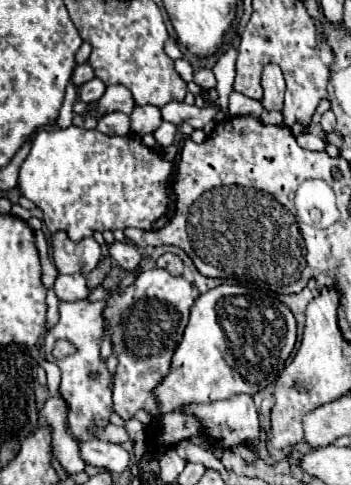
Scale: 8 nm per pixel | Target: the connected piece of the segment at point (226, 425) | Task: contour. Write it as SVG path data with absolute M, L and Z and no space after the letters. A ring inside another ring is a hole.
M237 394L213 404L187 406L185 410L201 420L211 444L229 448L247 440L255 442L259 438L259 412L253 404L253 398L247 394Z

